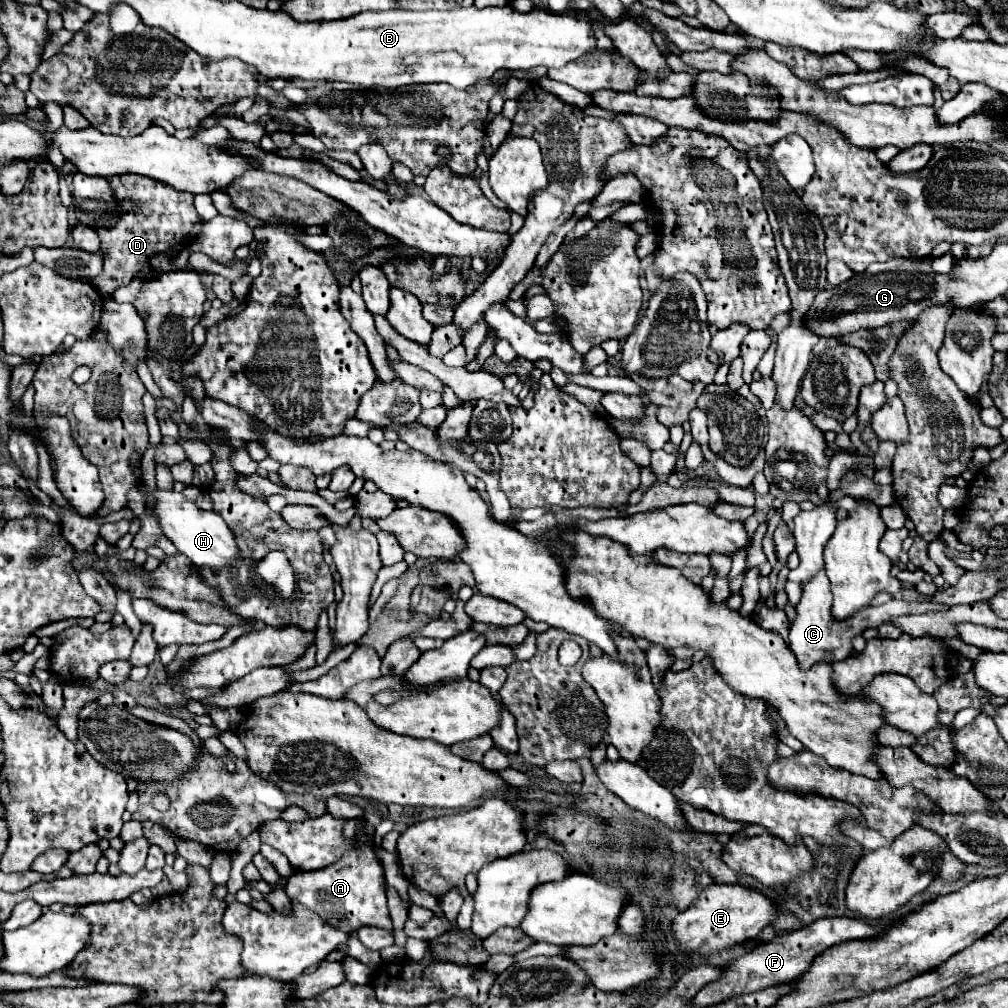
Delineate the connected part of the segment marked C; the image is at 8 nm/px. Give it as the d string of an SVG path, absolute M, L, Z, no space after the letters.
M819 574L819 578L813 578L807 586L803 586L803 596L801 596L801 602L797 604L795 610L797 610L797 620L791 624L791 632L789 632L791 650L793 650L795 658L799 660L799 668L803 672L809 672L811 666L825 660L825 654L831 654L831 662L839 662L839 660L847 658L853 650L853 646L851 646L853 638L863 634L867 628L877 628L881 624L887 624L891 618L905 616L905 614L925 614L931 610L947 610L947 606L935 606L931 602L891 600L883 606L861 610L857 616L851 616L847 622L835 622L829 614L829 610L831 610L829 582L827 582L825 574Z

